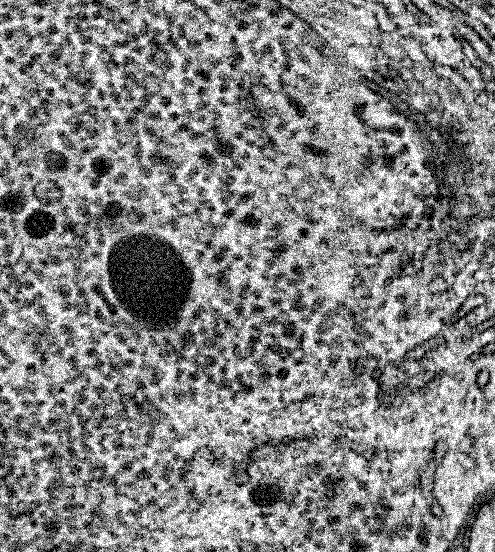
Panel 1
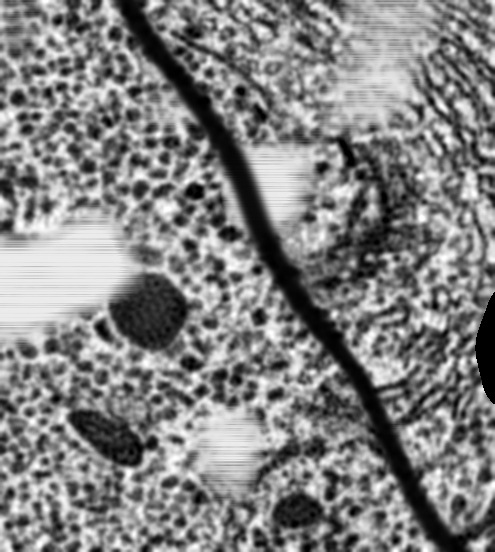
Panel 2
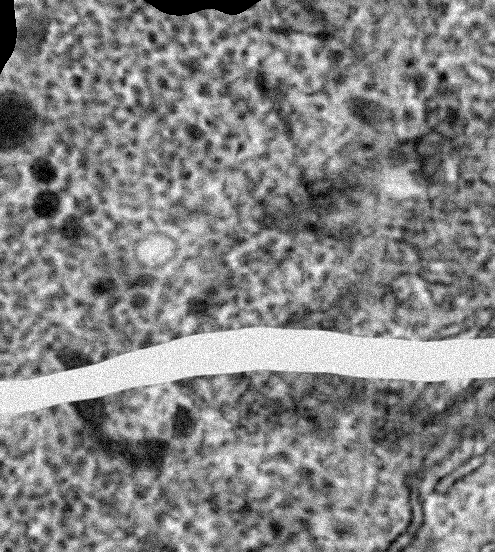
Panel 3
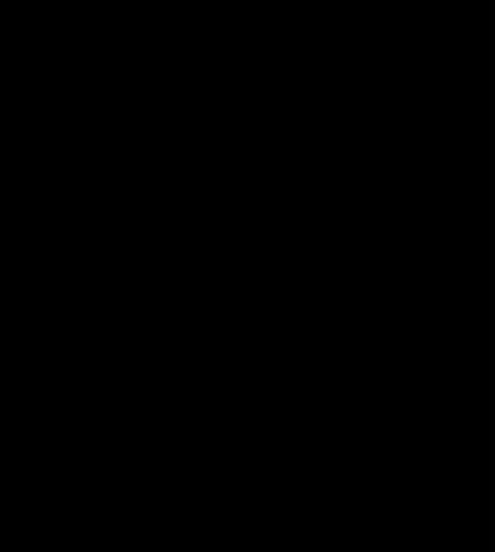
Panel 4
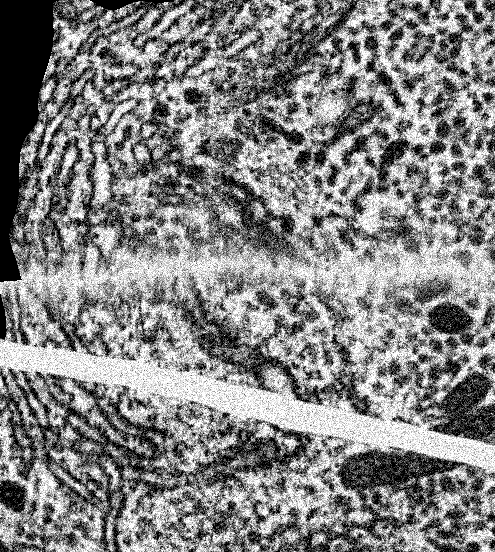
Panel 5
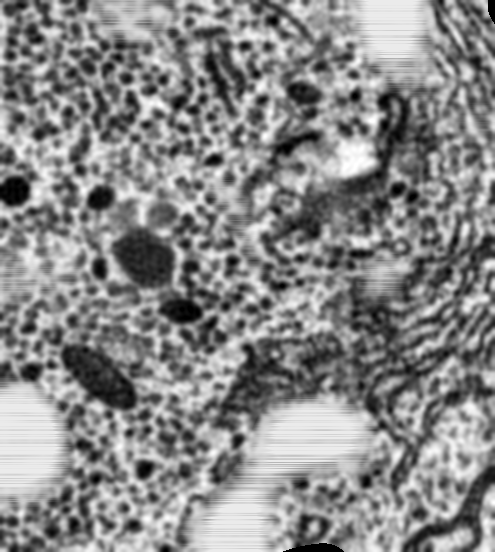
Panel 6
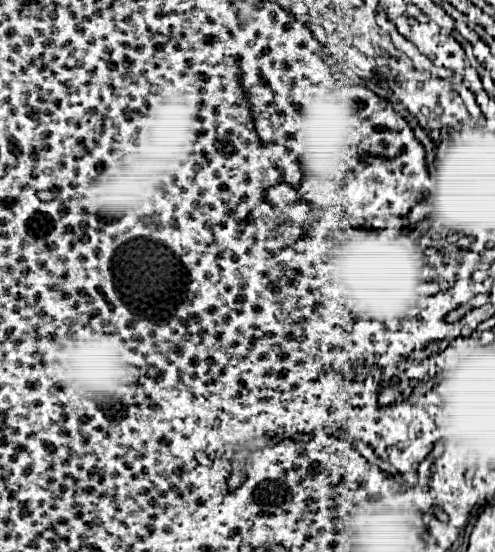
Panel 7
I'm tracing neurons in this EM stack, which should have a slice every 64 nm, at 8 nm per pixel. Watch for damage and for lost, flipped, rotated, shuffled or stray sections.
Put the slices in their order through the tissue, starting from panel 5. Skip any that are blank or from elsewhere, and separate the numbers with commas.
5, 3, 6, 2, 7, 1

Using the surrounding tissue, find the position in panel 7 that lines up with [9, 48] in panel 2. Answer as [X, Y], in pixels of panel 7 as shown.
[25, 7]

